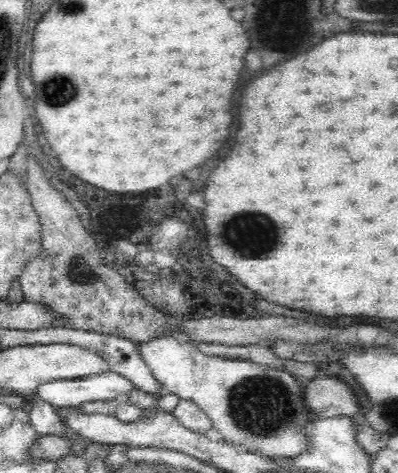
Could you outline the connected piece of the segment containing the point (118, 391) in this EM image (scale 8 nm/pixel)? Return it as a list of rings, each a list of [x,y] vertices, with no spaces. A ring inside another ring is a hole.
[[[117,373],[95,375],[87,379],[58,380],[39,385],[35,395],[52,407],[82,407],[89,402],[123,397],[132,384]]]

